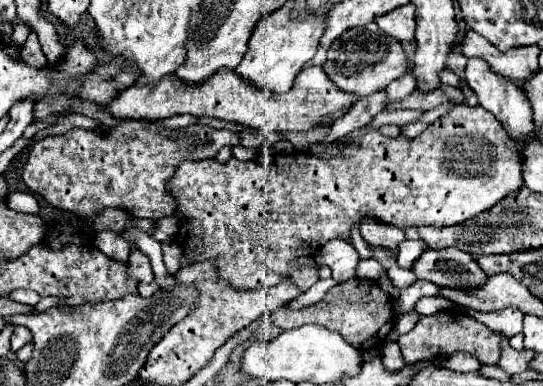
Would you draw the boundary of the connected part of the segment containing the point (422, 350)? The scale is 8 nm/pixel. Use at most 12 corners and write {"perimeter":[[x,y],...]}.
{"perimeter":[[460,311],[422,315],[398,339],[414,357],[470,351],[498,365],[500,335]]}

